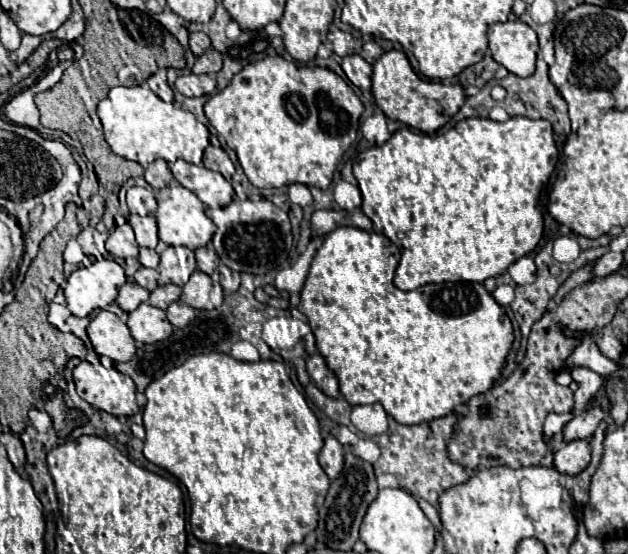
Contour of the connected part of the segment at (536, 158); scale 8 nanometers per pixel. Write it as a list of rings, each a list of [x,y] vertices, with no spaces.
[[[514,116],[506,122],[494,122],[488,118],[466,118],[458,122],[454,128],[450,128],[446,134],[416,134],[408,128],[400,128],[390,136],[390,140],[382,146],[372,146],[364,152],[360,152],[356,164],[354,164],[354,176],[358,180],[358,188],[362,192],[362,212],[374,222],[374,230],[388,236],[398,248],[400,248],[400,262],[396,268],[394,284],[400,290],[416,290],[430,282],[484,282],[490,276],[504,274],[506,268],[516,262],[518,258],[530,254],[536,248],[537,251],[553,239],[559,232],[559,223],[549,217],[547,201],[549,198],[550,174],[554,172],[558,160],[558,148],[554,144],[554,132],[548,120],[530,120],[524,116]]]

